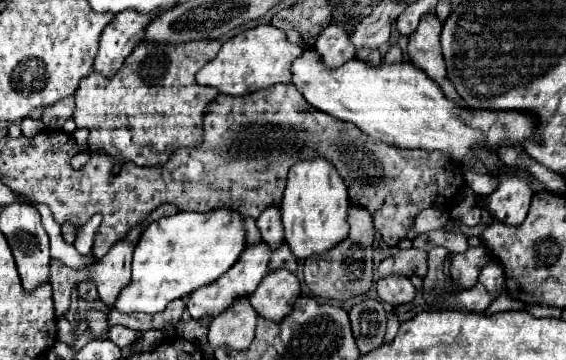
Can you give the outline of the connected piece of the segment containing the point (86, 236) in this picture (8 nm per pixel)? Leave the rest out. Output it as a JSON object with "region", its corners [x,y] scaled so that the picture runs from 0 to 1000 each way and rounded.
{"region":[[[164,597],[150,625],[143,625],[136,636],[136,664],[133,664],[133,692],[143,703],[143,708],[154,708],[161,681],[164,681],[164,658],[168,658],[168,636],[175,631],[178,619],[178,603],[175,597]]]}

